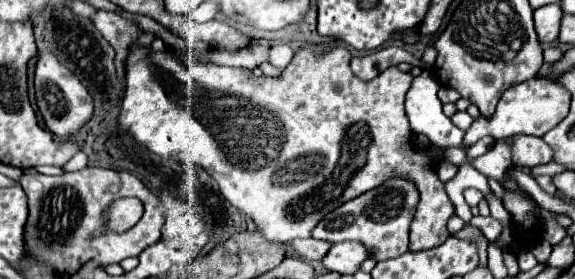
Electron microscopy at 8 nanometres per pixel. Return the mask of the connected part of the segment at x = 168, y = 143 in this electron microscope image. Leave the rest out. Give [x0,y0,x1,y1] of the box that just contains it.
[119,43,455,251]

